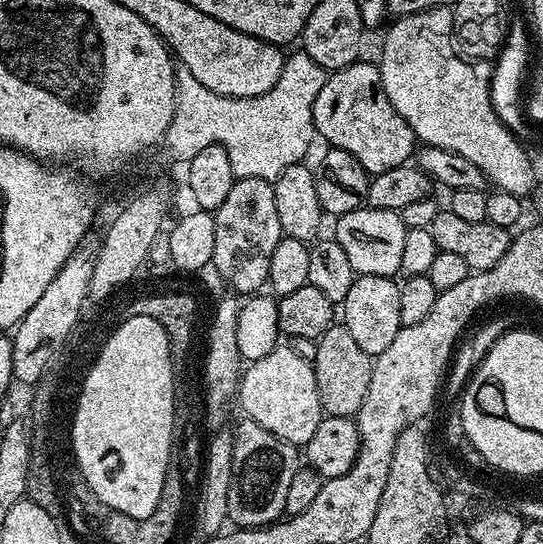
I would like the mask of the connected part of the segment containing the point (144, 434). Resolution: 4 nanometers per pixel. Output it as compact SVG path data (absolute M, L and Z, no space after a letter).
M127 316L119 329L111 332L113 339L105 346L102 358L97 358L97 366L87 368L89 379L87 389L81 394L79 421L73 432L73 457L79 463L78 475L87 484L105 506L120 508L121 514L148 516L151 504L159 497L159 480L163 480L163 468L167 460L167 436L171 436L171 372L167 372L167 340L163 340L163 332L159 332L159 324L151 324L148 316Z

